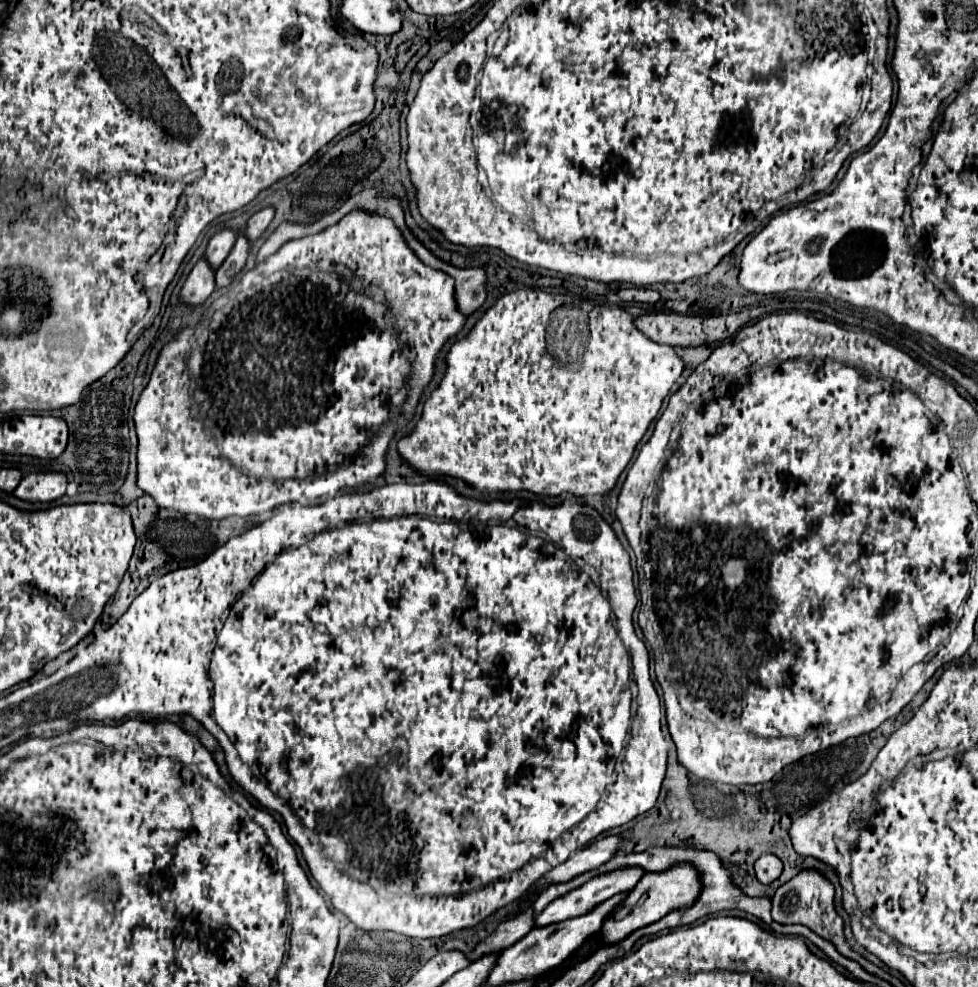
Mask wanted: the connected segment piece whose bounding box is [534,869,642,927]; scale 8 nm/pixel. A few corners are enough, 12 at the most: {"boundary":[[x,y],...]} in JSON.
{"boundary":[[642,869],[598,875],[552,901],[534,919],[546,927],[586,915],[634,889]]}

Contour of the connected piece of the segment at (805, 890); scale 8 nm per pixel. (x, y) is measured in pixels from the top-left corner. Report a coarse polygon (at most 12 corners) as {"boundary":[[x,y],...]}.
{"boundary":[[800,871],[772,897],[772,919],[806,925],[846,959],[874,969],[846,945],[834,887]]}

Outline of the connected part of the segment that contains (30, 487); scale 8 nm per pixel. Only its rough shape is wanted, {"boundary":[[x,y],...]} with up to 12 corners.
{"boundary":[[30,473],[14,497],[50,503],[66,493],[64,473]]}

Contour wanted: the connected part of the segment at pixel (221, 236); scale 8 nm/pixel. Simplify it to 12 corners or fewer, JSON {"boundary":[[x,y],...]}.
{"boundary":[[226,229],[208,243],[204,259],[218,269],[234,247],[236,233]]}

